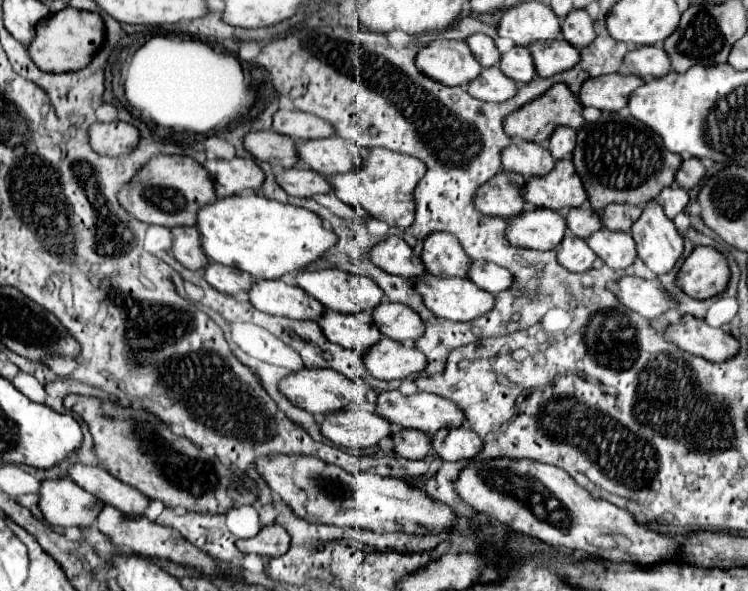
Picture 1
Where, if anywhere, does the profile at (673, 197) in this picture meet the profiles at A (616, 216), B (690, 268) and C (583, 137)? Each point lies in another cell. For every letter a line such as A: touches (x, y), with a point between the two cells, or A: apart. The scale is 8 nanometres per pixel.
A: apart
B: apart
C: touches (662, 190)

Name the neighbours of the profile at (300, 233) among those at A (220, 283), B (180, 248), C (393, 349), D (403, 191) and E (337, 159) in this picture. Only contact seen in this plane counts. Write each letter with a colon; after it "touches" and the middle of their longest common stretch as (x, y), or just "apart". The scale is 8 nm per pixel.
A: touches (234, 267)
B: touches (202, 244)
C: apart
D: apart
E: apart

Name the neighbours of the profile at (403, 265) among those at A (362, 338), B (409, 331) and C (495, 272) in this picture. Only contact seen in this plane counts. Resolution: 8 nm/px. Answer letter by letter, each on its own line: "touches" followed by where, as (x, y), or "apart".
A: apart
B: apart
C: apart

